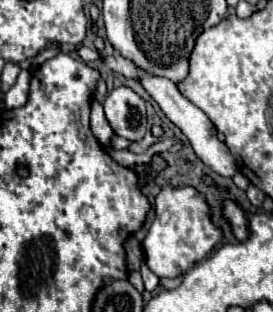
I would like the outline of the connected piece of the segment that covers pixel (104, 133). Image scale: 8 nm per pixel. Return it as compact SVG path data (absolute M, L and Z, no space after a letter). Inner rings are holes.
M98 101L92 103L92 115L90 115L90 127L92 127L92 133L96 135L96 139L104 145L104 147L110 147L110 139L114 137L114 129L110 127L104 111L102 111L102 105Z

